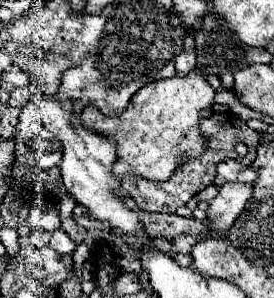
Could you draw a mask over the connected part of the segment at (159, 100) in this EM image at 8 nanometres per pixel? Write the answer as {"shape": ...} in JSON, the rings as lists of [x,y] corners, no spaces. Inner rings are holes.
{"shape":[[[195,71],[189,73],[189,77],[171,77],[163,81],[153,81],[147,87],[141,87],[129,101],[127,111],[121,117],[106,117],[95,107],[85,107],[81,113],[83,127],[91,131],[99,131],[101,135],[109,135],[109,139],[117,145],[119,159],[115,161],[113,175],[117,179],[123,179],[125,175],[137,175],[149,181],[167,181],[169,175],[173,175],[189,157],[199,157],[205,151],[205,139],[199,133],[199,111],[213,105],[215,89]]]}

